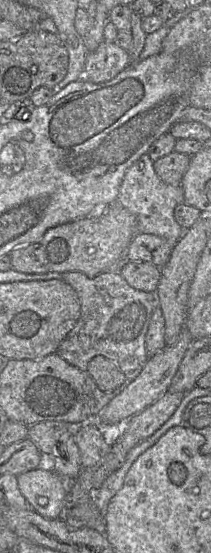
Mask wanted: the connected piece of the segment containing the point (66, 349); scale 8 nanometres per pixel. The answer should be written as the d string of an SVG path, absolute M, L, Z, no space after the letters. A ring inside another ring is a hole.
M81 272L62 273L62 280L77 293L80 301L80 317L73 329L59 345L56 354L77 367L85 376L83 397L90 419L125 389L142 371L148 358L145 337L154 309L156 294L131 287L120 272L102 272L89 277ZM96 356L115 362L125 375L124 382L112 392L103 392L89 373L89 362Z

